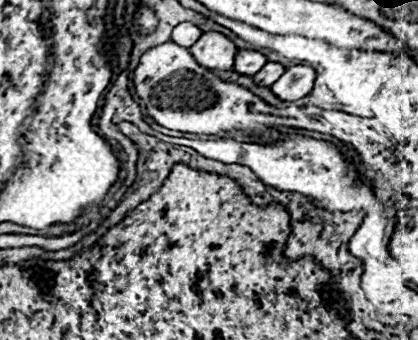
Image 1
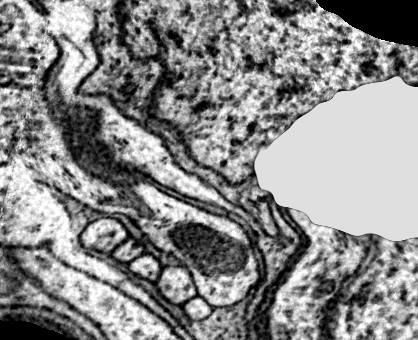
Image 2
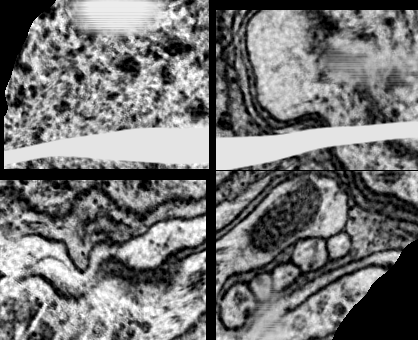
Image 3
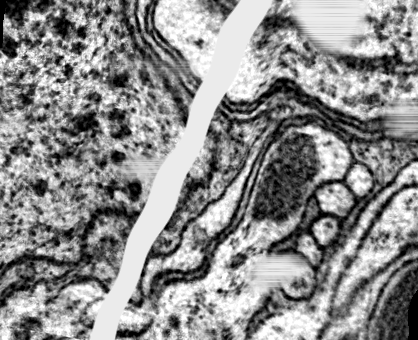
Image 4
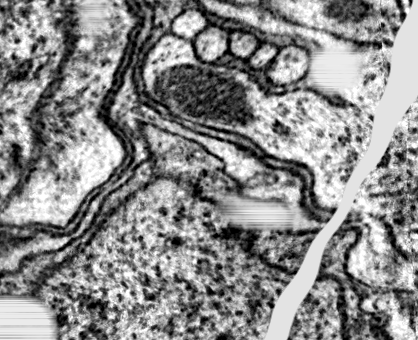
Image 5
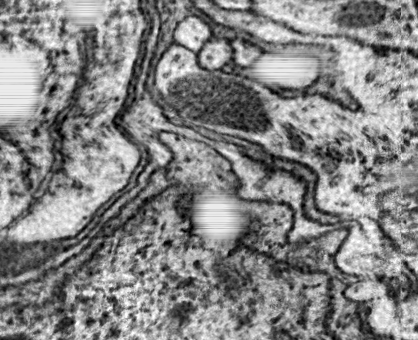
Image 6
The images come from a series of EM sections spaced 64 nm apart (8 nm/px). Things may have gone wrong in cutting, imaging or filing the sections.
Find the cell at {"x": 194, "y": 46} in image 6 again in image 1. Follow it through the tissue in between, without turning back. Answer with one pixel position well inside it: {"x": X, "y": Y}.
{"x": 185, "y": 34}

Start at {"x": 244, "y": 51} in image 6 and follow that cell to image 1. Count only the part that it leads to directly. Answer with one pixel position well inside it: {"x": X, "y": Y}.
{"x": 248, "y": 63}

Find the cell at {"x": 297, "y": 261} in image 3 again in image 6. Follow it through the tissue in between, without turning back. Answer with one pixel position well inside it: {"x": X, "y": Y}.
{"x": 218, "y": 53}

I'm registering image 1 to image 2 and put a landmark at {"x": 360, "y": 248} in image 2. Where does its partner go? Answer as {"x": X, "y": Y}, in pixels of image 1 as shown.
{"x": 44, "y": 131}

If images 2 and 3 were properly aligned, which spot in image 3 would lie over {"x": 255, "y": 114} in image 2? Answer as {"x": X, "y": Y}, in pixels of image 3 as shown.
{"x": 177, "y": 91}

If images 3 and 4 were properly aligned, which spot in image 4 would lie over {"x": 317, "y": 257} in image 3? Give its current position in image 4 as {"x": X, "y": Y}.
{"x": 345, "y": 199}

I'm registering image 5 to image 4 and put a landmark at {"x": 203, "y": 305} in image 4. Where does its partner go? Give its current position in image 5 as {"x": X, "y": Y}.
{"x": 334, "y": 156}

